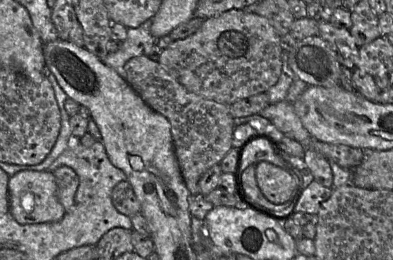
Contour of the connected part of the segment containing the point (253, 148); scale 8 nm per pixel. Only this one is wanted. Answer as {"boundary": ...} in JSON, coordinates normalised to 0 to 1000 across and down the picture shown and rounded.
{"boundary":[[[669,523],[626,562],[616,585],[613,631],[598,669],[603,735],[618,777],[639,785],[639,769],[626,754],[618,723],[613,673],[616,662],[636,635],[654,631],[659,623],[684,623],[740,665],[746,685],[758,704],[761,735],[761,681],[748,662],[743,638],[718,604],[718,592],[707,581],[695,535],[684,523]]]}

